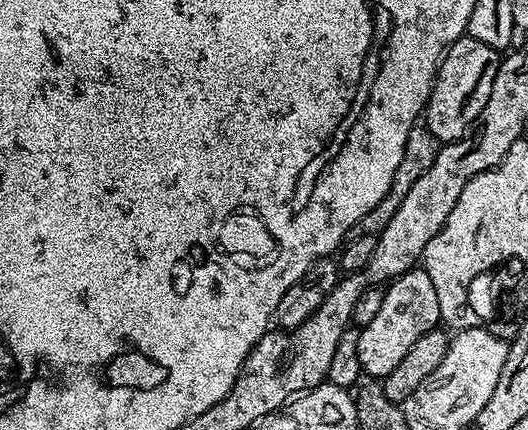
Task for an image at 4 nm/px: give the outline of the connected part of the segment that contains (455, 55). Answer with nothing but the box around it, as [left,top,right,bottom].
[422,35,501,141]

